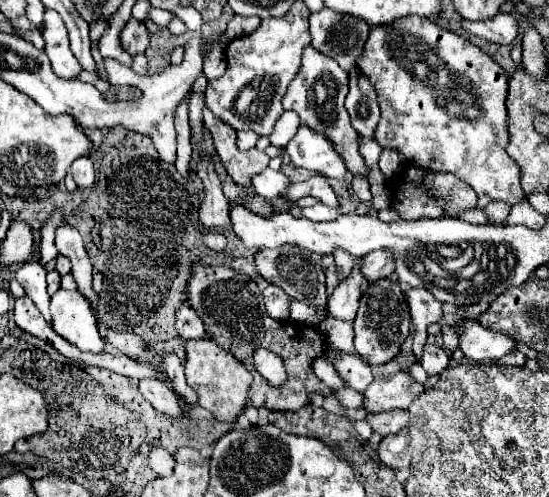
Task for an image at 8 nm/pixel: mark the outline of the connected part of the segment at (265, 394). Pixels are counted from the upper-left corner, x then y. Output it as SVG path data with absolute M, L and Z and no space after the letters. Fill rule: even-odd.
M192 264L192 278L186 286L186 302L196 310L200 320L204 322L204 328L208 336L232 352L252 374L252 386L248 390L250 402L260 408L266 406L270 410L298 410L308 404L308 394L318 392L322 396L330 396L330 388L316 378L312 372L312 362L318 356L326 358L326 340L318 330L312 328L300 328L288 322L280 322L268 316L262 300L262 292L256 286L254 280L248 276L234 272L228 266L206 266L206 264ZM264 346L272 348L278 356L284 358L284 366L288 372L288 384L284 388L268 388L260 376L256 376L256 370L252 370L252 348Z

